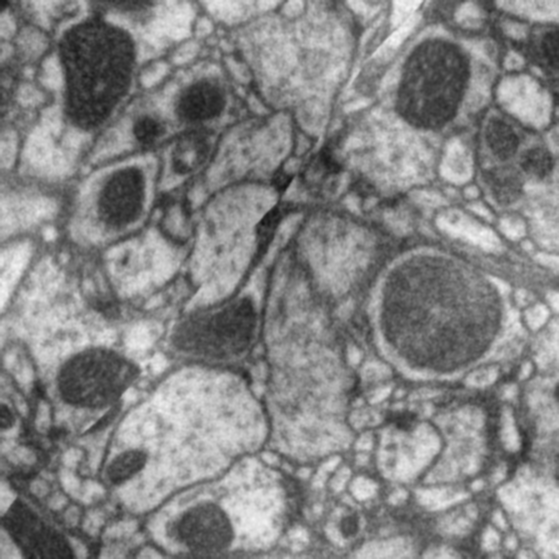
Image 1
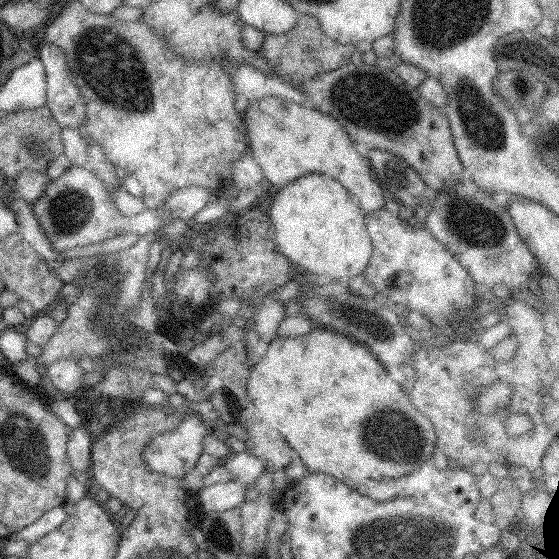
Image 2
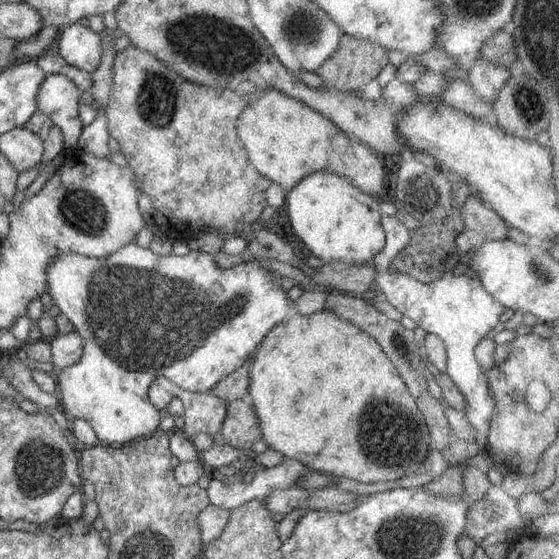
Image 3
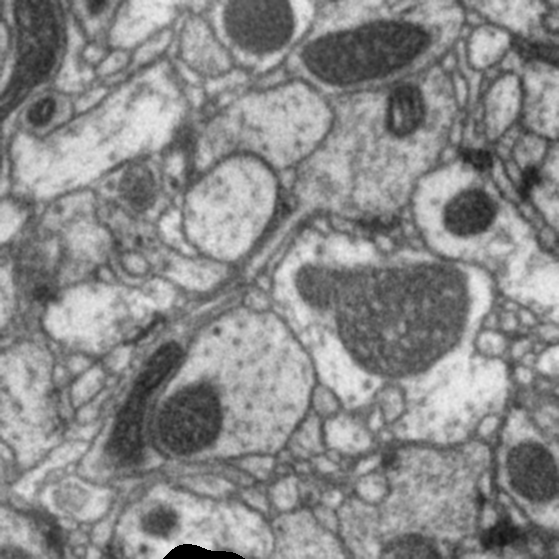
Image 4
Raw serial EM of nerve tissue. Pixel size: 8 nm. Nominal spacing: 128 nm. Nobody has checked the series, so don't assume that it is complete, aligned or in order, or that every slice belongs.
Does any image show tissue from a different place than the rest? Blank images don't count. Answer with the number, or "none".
none

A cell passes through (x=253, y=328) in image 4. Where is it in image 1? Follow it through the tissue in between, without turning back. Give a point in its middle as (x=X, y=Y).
(x=200, y=416)

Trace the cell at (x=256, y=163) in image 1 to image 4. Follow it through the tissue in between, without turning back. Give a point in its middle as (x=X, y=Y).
(x=280, y=127)

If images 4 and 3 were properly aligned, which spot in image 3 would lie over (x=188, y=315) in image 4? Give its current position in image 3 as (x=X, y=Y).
(x=382, y=314)

